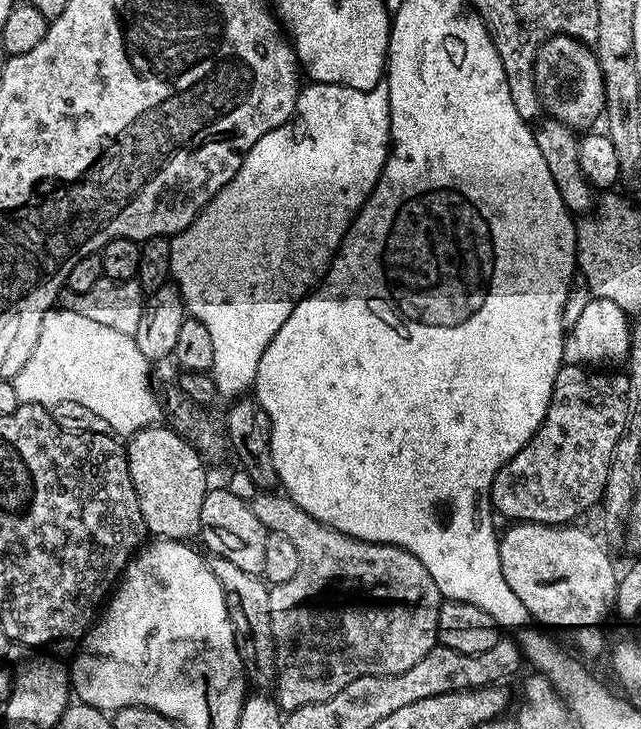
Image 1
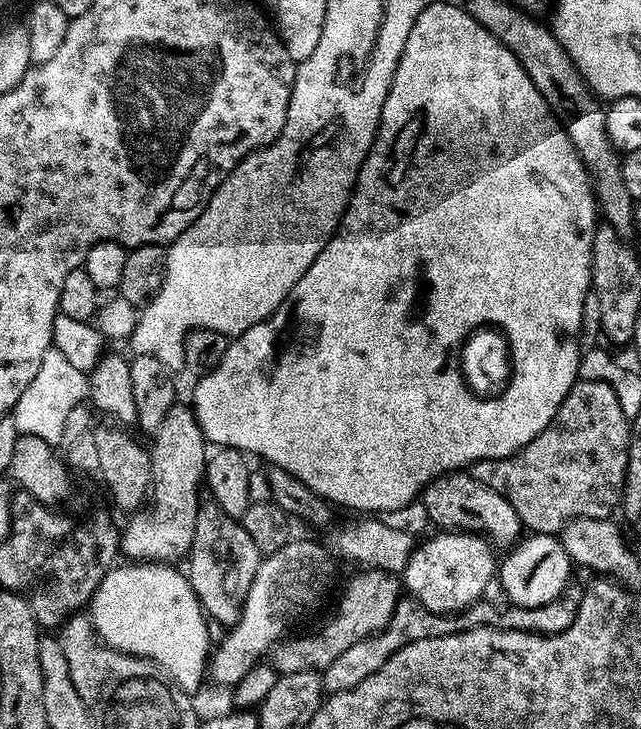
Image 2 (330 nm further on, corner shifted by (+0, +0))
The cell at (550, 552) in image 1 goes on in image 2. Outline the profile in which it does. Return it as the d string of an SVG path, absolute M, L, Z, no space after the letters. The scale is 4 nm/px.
M467 471L450 472L427 484L422 493L422 502L426 506L429 525L437 529L474 532L503 550L511 549L521 539L522 525L514 506L510 506L502 494L494 494L494 490L479 484Z

